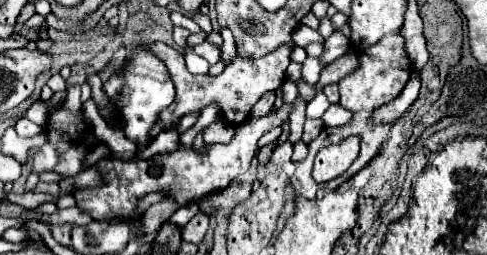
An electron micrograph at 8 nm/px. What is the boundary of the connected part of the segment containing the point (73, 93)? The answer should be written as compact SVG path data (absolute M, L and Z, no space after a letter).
M71 87L69 91L67 91L67 99L65 99L65 103L63 103L63 107L65 109L69 109L71 113L77 113L79 109L81 109L81 89L79 87Z

